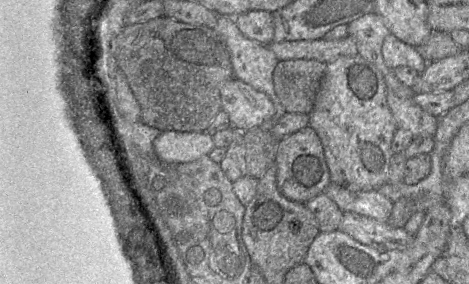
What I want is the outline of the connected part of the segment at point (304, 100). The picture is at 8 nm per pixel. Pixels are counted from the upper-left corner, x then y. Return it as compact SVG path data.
M314 59L278 61L273 85L285 113L310 113L325 71L326 64Z

